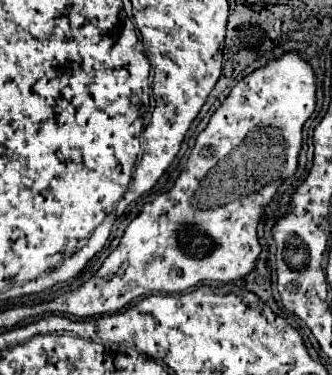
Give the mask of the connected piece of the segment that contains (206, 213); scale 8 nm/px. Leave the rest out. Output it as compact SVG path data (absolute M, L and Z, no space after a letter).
M285 52L237 82L221 108L211 116L207 128L197 136L187 166L175 186L143 206L139 216L127 226L117 250L107 256L99 272L89 282L63 294L59 300L55 298L49 302L51 308L45 306L45 310L81 318L115 314L135 298L155 292L183 292L201 280L235 282L251 274L261 254L257 228L263 220L267 204L283 184L285 174L295 174L299 166L303 140L301 130L315 110L315 92L315 70L299 52Z

